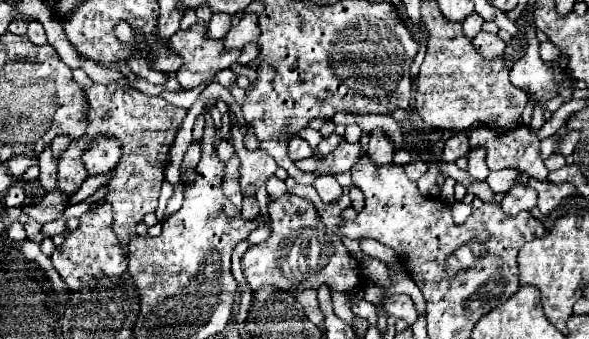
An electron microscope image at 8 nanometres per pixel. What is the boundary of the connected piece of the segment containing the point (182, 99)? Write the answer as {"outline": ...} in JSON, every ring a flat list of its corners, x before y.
{"outline":[[199,85,199,87,191,89,191,91,179,91,179,93,163,91,161,97,163,97,165,101,169,101,171,105,177,105,177,107,185,107,185,109,189,109,189,107,195,103,195,99,203,93,203,89,205,89,205,85]]}

